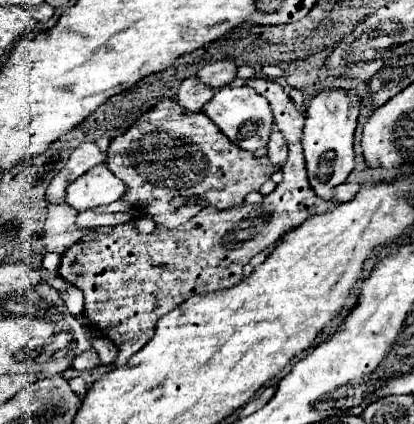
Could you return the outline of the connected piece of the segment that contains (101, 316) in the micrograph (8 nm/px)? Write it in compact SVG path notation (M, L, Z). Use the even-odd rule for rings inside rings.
M250 78L246 82L250 88L254 88L260 96L264 96L270 102L270 108L274 112L276 128L284 134L288 140L288 160L282 166L282 182L274 188L272 194L264 196L260 204L240 204L228 210L216 210L216 208L202 208L192 220L186 224L174 228L174 230L154 230L152 234L138 234L134 224L122 224L116 226L110 234L100 232L88 232L82 236L76 244L72 244L64 254L60 262L60 276L80 288L84 292L86 308L84 314L88 316L92 326L98 326L102 330L102 336L106 336L116 348L118 358L114 360L114 366L124 366L132 354L136 354L154 334L154 324L160 316L168 314L174 306L190 298L190 294L206 294L212 290L228 288L240 282L242 278L242 266L250 262L250 258L268 246L272 246L282 234L286 234L292 226L298 226L310 212L324 212L330 210L334 204L318 198L314 190L308 184L306 178L306 166L304 166L304 154L300 144L300 134L304 126L304 114L296 108L292 98L288 96L288 90L282 88L276 80L266 78Z

